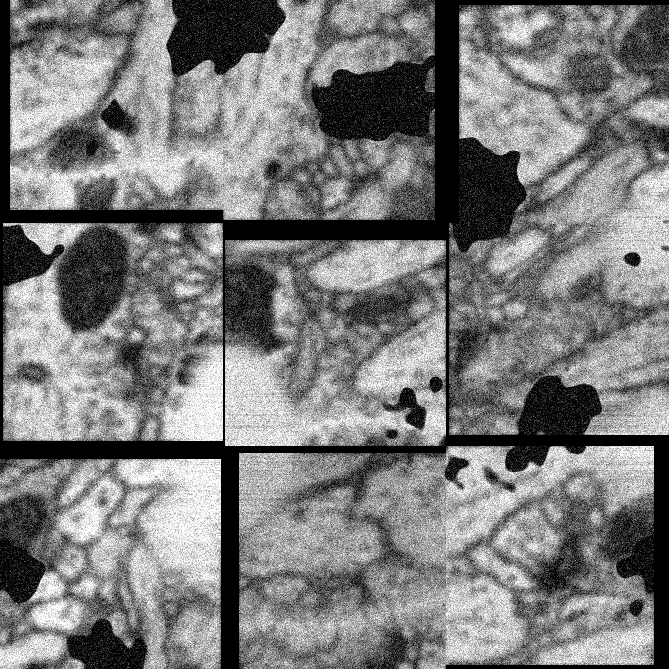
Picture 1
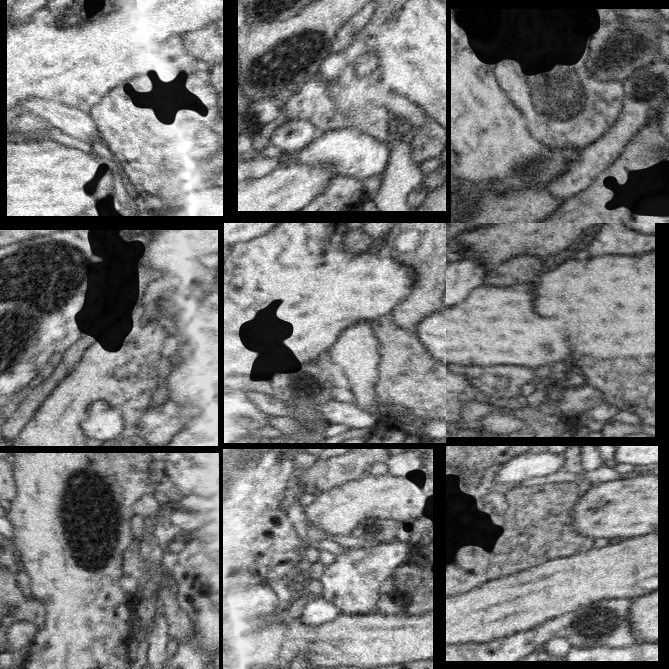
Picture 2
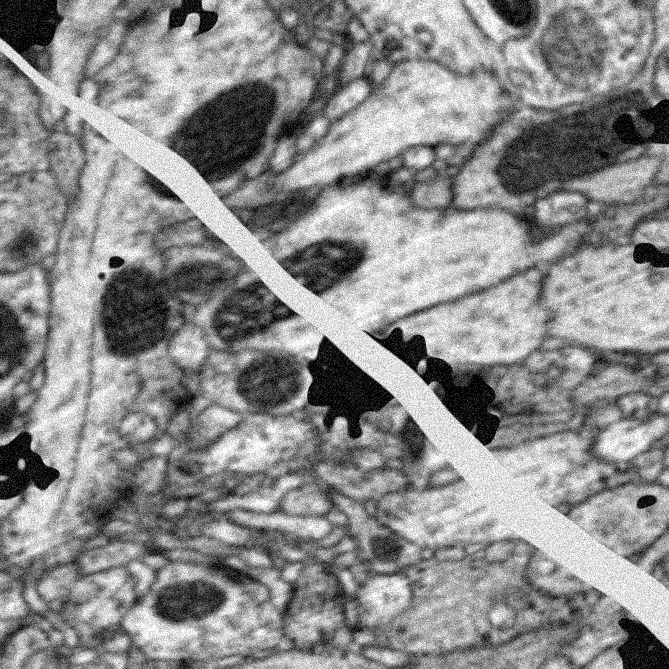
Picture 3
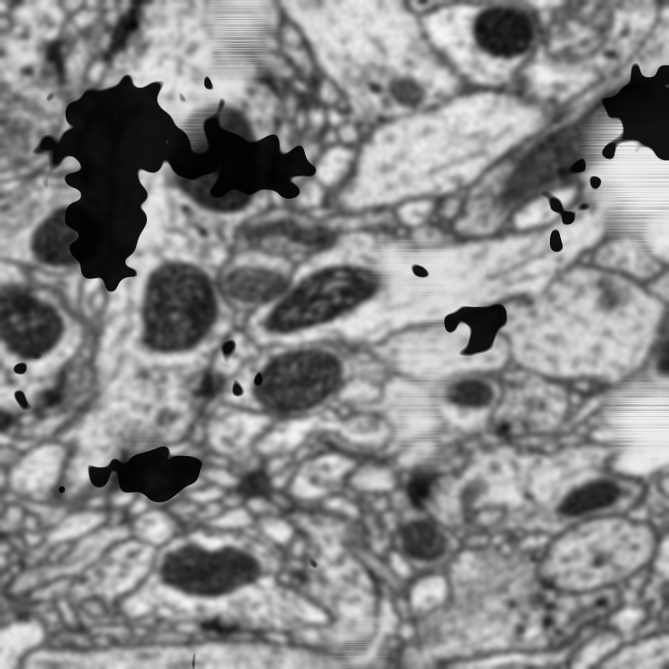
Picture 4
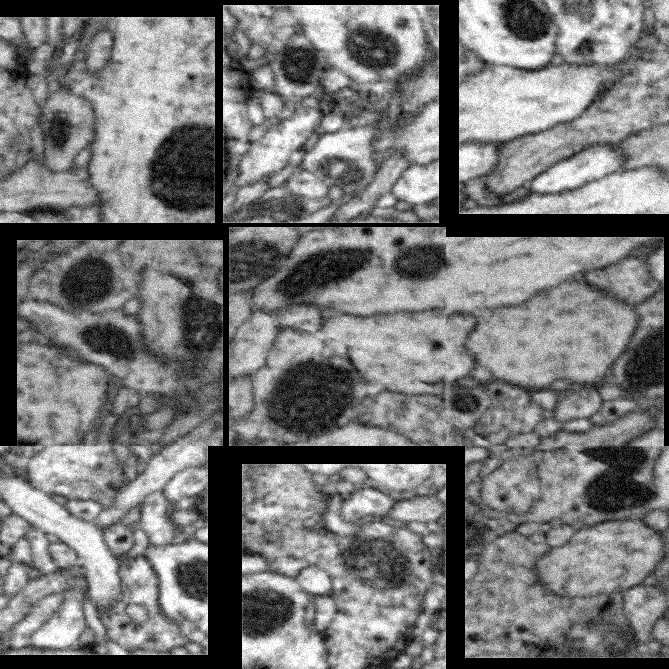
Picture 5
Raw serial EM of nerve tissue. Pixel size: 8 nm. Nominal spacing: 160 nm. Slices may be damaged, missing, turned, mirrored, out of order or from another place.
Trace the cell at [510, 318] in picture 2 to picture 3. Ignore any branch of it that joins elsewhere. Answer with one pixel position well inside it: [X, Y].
[499, 326]

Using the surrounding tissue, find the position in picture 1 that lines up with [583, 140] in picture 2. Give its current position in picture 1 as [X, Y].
[611, 116]

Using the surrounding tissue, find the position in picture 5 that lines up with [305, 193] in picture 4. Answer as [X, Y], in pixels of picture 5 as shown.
[279, 173]

